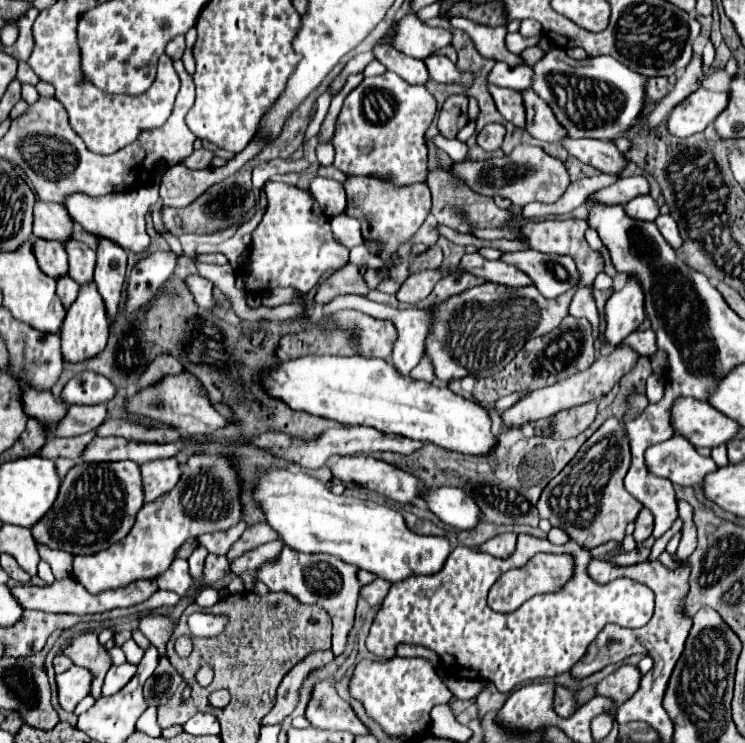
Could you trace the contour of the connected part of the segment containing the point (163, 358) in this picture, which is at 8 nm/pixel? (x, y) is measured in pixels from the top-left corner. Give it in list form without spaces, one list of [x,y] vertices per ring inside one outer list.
[[[158,354],[152,362],[150,362],[150,366],[146,368],[146,372],[144,372],[144,376],[140,376],[140,384],[138,384],[138,388],[144,388],[144,386],[148,386],[148,384],[156,384],[156,380],[162,376],[162,374],[176,374],[176,372],[180,372],[182,370],[182,364],[180,364],[180,360],[178,358],[174,358],[172,354],[168,356],[168,354]]]

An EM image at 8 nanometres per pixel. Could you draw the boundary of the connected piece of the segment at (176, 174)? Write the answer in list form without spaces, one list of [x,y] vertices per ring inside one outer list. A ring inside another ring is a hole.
[[[252,140],[250,146],[242,152],[230,158],[220,168],[204,168],[204,170],[190,170],[186,166],[174,166],[168,168],[160,182],[160,200],[164,206],[188,206],[198,196],[202,196],[210,186],[220,184],[220,180],[226,180],[228,176],[236,174],[250,158],[254,158],[262,150],[260,140]]]

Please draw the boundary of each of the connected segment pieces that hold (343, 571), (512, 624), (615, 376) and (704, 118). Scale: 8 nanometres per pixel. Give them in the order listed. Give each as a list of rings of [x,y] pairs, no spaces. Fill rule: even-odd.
[[[284,544],[278,560],[264,562],[256,572],[256,578],[264,582],[270,590],[284,590],[296,596],[302,604],[322,606],[330,614],[334,624],[332,652],[338,656],[344,652],[346,636],[354,624],[354,608],[358,602],[358,590],[360,590],[356,572],[358,568],[352,568],[352,564],[344,564],[342,560],[336,560],[336,556],[320,556],[320,554],[312,556],[304,552],[294,552],[294,548]]]
[[[518,534],[516,550],[508,558],[492,558],[490,554],[482,554],[464,546],[458,546],[452,550],[448,556],[446,564],[442,566],[440,572],[432,576],[410,576],[408,580],[396,582],[390,586],[388,596],[380,604],[370,634],[366,638],[366,646],[372,654],[392,658],[396,644],[420,644],[436,654],[440,654],[446,670],[452,676],[460,678],[474,678],[474,680],[484,680],[488,678],[490,682],[496,684],[500,692],[510,692],[516,686],[522,686],[532,680],[540,678],[554,678],[560,672],[570,670],[576,662],[582,660],[586,654],[588,644],[598,636],[604,624],[610,622],[622,622],[622,626],[628,628],[638,628],[644,626],[654,612],[654,594],[648,590],[644,584],[633,581],[629,578],[616,578],[612,580],[614,586],[606,587],[597,584],[590,574],[588,574],[588,564],[592,560],[590,550],[578,546],[574,540],[568,540],[562,546],[554,546],[546,538],[534,538],[530,534]],[[536,552],[572,552],[572,556],[578,562],[576,574],[571,578],[566,586],[557,593],[540,594],[532,596],[526,600],[518,610],[512,614],[500,614],[494,612],[488,604],[488,590],[492,588],[494,580],[498,580],[506,570],[522,566],[532,554]]]
[[[626,346],[612,350],[608,356],[598,356],[596,362],[592,364],[592,368],[586,368],[582,372],[576,372],[574,376],[570,376],[566,380],[560,380],[558,384],[552,384],[548,388],[528,392],[518,404],[514,404],[510,410],[506,410],[502,414],[502,418],[510,426],[522,426],[528,420],[546,418],[550,414],[556,414],[556,412],[566,410],[566,408],[572,408],[576,404],[584,404],[584,402],[594,400],[594,398],[598,400],[602,394],[610,392],[610,388],[636,364],[636,358],[638,358],[638,354],[634,350],[630,350],[630,348],[626,348]]]
[[[698,88],[670,112],[670,132],[680,138],[702,132],[710,122],[716,120],[720,112],[726,110],[728,100],[728,92],[710,92],[706,88]]]

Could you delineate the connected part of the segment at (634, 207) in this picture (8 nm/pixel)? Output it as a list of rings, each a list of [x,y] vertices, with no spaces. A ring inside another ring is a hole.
[[[648,194],[632,198],[628,204],[624,204],[624,210],[630,218],[636,220],[654,220],[658,216],[658,206]]]

